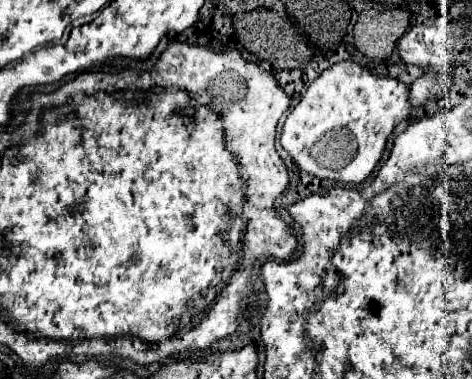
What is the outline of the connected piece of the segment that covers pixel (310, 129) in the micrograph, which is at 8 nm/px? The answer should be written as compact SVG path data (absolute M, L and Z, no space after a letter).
M353 60L333 64L303 94L283 124L281 146L299 170L321 180L361 184L379 164L395 126L411 112L409 88L395 78L377 78Z

